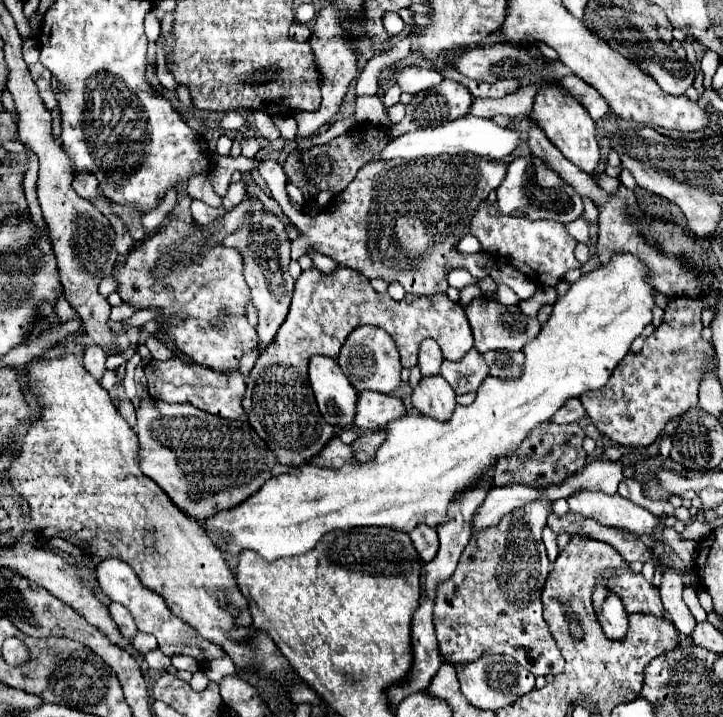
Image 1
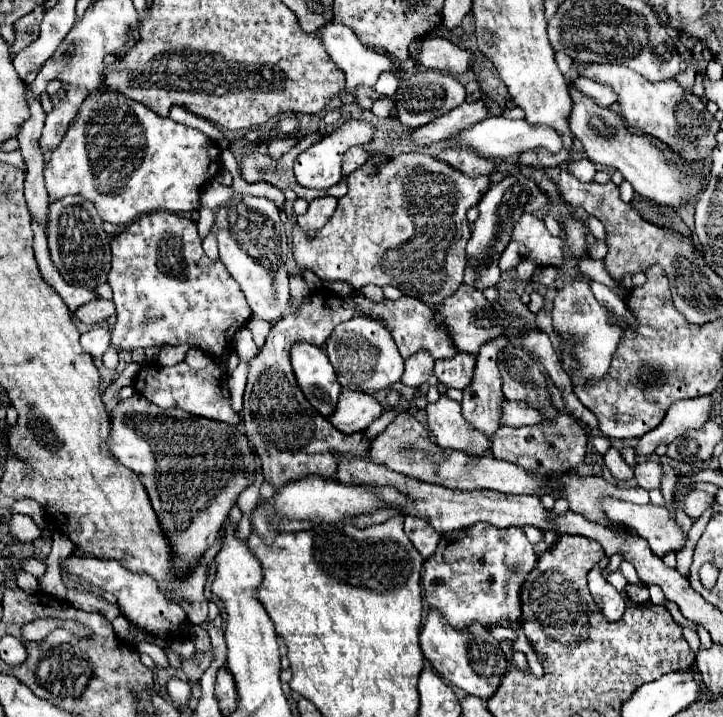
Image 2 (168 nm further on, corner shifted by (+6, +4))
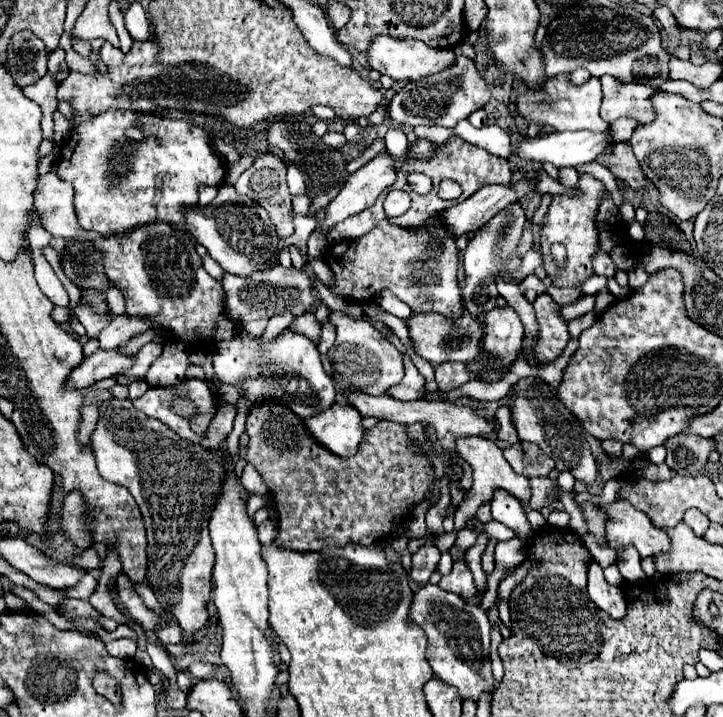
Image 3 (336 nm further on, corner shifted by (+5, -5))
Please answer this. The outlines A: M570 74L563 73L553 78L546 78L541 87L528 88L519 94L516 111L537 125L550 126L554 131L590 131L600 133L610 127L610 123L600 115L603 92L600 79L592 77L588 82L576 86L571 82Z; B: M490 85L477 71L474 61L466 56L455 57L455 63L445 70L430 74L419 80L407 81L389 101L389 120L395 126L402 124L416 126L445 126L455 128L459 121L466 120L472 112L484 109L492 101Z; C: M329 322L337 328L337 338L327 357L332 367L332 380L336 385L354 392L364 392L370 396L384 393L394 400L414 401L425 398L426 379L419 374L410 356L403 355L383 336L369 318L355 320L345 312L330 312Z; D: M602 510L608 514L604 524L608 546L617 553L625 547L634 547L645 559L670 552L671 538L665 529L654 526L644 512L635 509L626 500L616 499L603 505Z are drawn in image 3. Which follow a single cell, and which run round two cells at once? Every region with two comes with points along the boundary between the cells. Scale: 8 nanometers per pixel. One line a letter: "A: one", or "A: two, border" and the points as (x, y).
A: one
B: one
C: two, border (405, 356), (403, 359), (402, 378), (396, 384), (391, 385), (386, 392)
D: one

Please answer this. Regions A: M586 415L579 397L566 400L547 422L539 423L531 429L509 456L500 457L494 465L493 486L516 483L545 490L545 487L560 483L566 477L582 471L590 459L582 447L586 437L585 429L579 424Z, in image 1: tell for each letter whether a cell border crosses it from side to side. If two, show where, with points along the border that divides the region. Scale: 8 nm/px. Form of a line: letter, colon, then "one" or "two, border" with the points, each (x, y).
A: two, border (547, 422), (563, 423), (578, 422)

